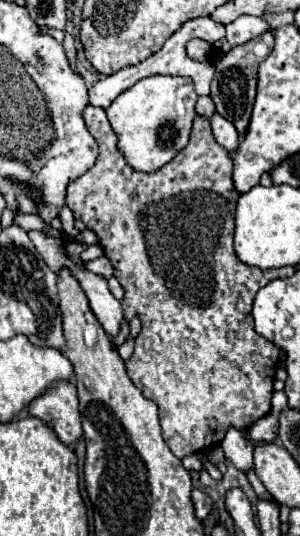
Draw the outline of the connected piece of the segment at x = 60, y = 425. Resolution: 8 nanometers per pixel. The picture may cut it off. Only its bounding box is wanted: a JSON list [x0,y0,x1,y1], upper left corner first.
[28,382,82,446]

